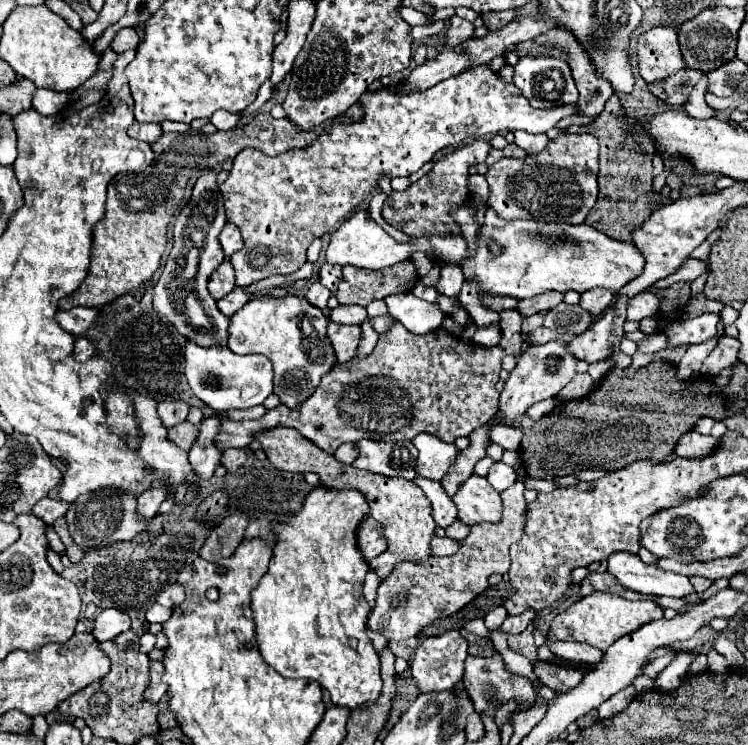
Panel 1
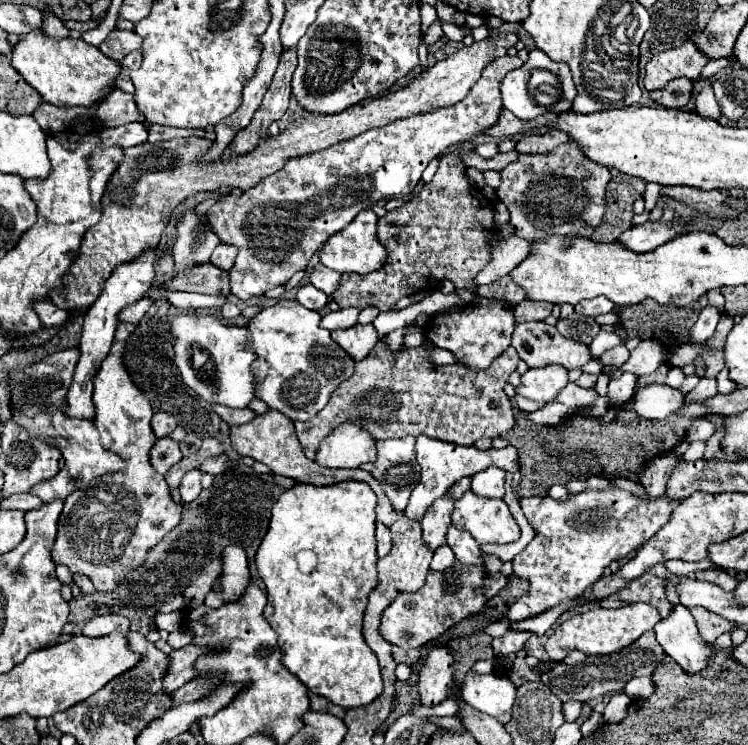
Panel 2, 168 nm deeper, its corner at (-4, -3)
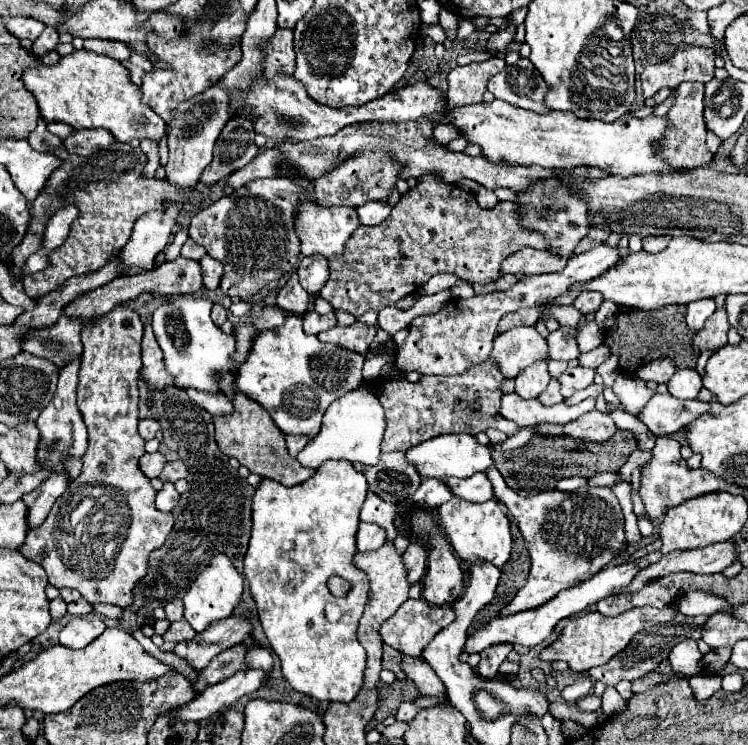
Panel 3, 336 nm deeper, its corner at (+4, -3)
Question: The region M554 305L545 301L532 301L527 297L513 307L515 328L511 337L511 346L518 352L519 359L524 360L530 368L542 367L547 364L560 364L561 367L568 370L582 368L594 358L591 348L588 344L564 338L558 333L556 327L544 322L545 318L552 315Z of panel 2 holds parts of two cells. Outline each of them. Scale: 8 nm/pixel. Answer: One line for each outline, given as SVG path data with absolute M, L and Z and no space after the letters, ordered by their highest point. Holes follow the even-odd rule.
M527 297L516 307L513 307L515 323L544 321L545 318L552 315L554 305L545 301L532 301Z
M544 321L515 323L511 346L518 352L519 359L524 360L530 368L542 367L547 364L560 364L561 367L572 370L573 368L582 368L594 358L588 344L564 338L558 333L556 327L546 324Z

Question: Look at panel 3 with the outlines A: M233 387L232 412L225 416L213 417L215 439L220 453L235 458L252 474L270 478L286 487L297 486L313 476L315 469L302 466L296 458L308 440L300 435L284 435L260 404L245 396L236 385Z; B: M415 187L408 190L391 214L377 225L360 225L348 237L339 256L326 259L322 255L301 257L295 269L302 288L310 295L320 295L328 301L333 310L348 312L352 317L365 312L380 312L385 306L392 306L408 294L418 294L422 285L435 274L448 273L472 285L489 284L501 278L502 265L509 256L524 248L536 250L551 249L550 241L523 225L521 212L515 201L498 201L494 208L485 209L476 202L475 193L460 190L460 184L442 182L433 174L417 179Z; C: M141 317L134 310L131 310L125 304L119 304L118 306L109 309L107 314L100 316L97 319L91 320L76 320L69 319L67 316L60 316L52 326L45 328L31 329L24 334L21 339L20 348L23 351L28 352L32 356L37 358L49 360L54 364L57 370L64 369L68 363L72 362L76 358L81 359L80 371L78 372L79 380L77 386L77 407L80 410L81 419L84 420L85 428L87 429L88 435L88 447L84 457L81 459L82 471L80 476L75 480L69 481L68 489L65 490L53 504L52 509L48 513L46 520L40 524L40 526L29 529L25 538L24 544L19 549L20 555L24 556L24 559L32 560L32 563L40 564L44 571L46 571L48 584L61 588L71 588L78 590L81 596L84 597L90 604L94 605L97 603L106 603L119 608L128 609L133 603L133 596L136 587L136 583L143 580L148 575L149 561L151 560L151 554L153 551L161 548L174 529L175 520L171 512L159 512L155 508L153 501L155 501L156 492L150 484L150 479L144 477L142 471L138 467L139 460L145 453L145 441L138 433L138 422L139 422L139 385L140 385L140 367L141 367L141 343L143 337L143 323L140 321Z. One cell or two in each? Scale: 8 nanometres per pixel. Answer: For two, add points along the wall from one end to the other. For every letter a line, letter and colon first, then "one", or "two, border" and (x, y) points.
A: two, border (285, 435), (286, 451), (291, 457), (295, 458)
B: two, border (329, 259), (328, 277), (319, 289), (319, 294)
C: two, border (95, 321), (89, 321), (80, 330), (80, 341), (83, 348), (81, 358)

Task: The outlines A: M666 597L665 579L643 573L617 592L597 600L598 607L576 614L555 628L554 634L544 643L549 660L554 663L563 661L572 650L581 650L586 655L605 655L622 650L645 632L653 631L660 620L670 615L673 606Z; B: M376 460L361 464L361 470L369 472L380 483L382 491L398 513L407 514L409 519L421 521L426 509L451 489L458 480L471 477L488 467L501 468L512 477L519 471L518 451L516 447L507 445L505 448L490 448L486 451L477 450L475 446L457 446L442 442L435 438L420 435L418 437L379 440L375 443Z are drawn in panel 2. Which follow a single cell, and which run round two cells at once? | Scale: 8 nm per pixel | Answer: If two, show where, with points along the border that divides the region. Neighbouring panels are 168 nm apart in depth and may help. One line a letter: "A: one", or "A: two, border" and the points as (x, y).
A: two, border (598, 607), (612, 608), (633, 601), (644, 601), (653, 605), (662, 618)
B: two, border (417, 437), (414, 450), (420, 475), (409, 495), (404, 508), (405, 512)

